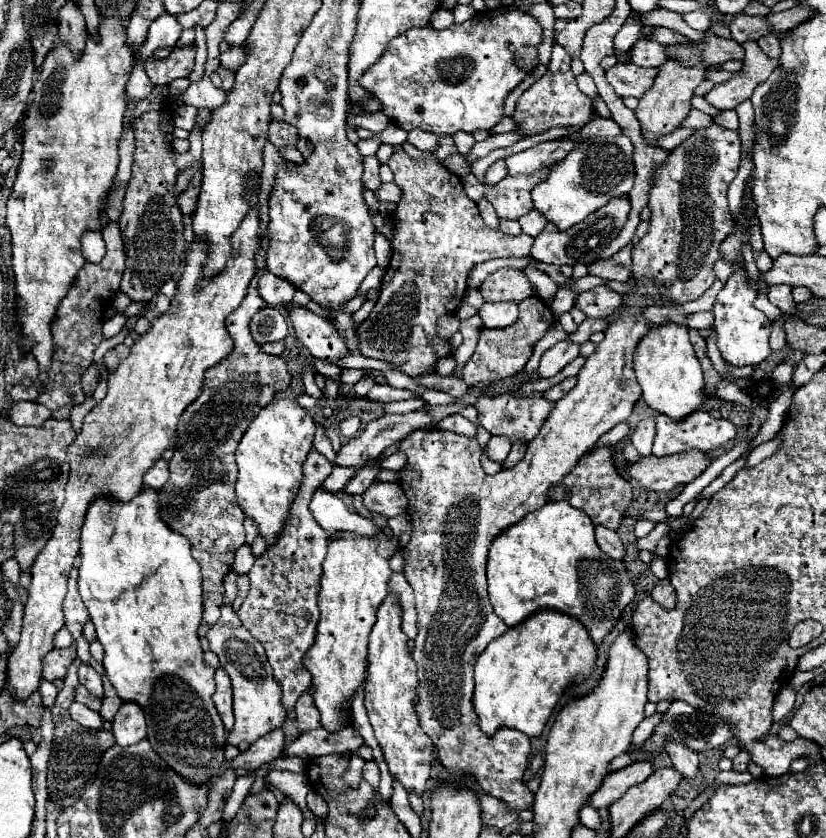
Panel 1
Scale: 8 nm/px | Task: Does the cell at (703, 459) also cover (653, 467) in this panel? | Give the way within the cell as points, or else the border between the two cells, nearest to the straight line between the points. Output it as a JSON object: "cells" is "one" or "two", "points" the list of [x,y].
{"cells":"one","points":[[678,467]]}

